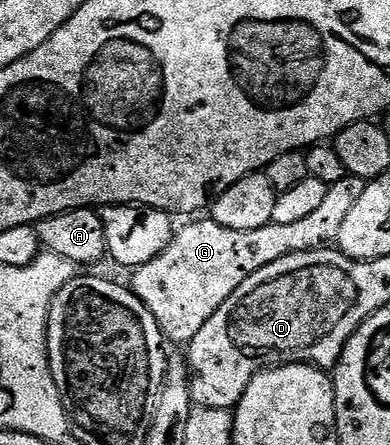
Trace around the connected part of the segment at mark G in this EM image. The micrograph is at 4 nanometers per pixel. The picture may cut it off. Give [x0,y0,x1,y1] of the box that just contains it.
[129,174,366,344]

